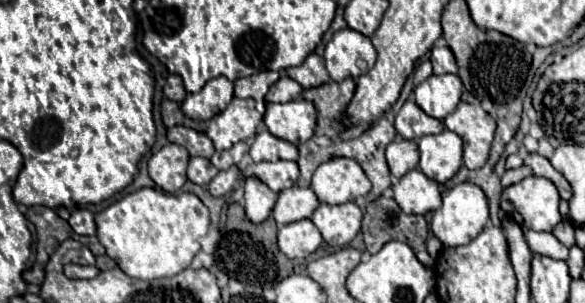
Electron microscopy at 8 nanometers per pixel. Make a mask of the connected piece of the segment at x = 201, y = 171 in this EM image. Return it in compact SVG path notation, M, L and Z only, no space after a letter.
M193 157L187 167L187 179L201 185L201 187L207 187L207 183L211 183L211 179L217 173L219 173L217 167L205 157Z

